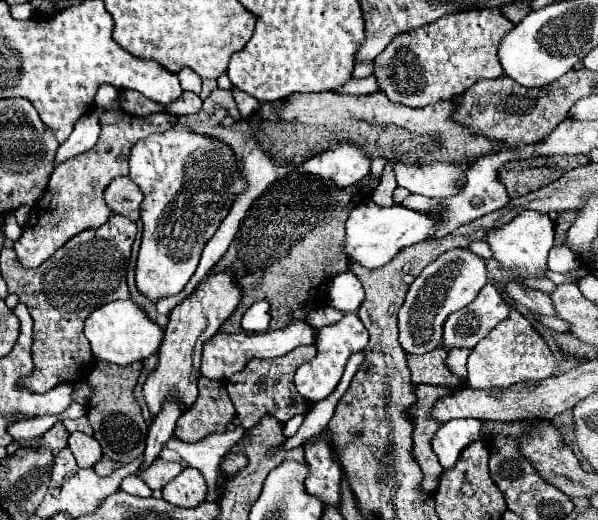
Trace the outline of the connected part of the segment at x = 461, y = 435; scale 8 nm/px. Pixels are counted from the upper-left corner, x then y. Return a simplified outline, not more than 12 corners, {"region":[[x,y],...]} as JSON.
{"region":[[448,420],[432,438],[444,468],[480,438],[482,422]]}

